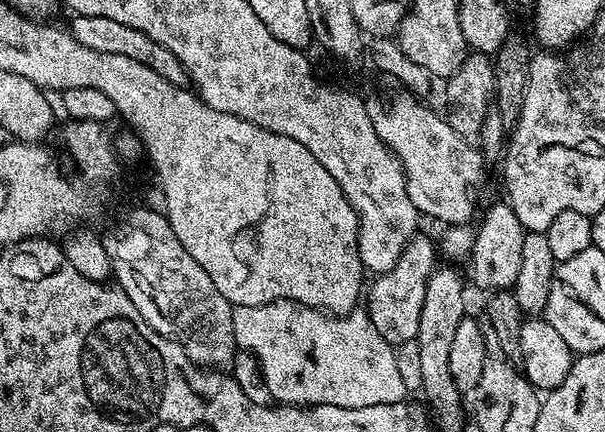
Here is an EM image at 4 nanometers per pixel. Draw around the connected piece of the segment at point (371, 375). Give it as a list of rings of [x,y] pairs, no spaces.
[[[278,299],[263,306],[234,306],[232,311],[236,346],[256,358],[272,400],[288,406],[325,404],[360,408],[395,404],[406,398],[407,390],[398,370],[396,348],[385,341],[364,308],[356,307],[346,315],[336,316],[292,299]]]

